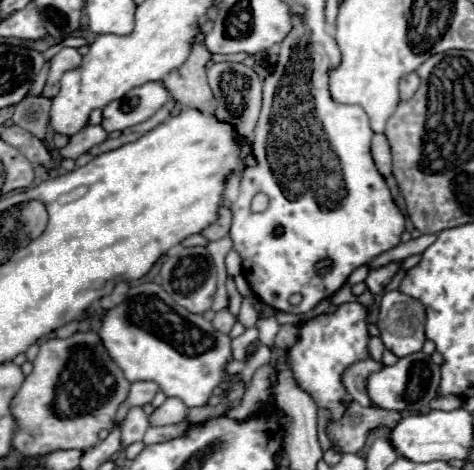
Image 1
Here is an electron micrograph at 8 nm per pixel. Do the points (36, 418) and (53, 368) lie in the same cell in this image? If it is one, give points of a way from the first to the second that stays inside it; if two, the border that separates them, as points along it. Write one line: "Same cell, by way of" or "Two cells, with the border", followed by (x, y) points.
Same cell, by way of (38, 413)

